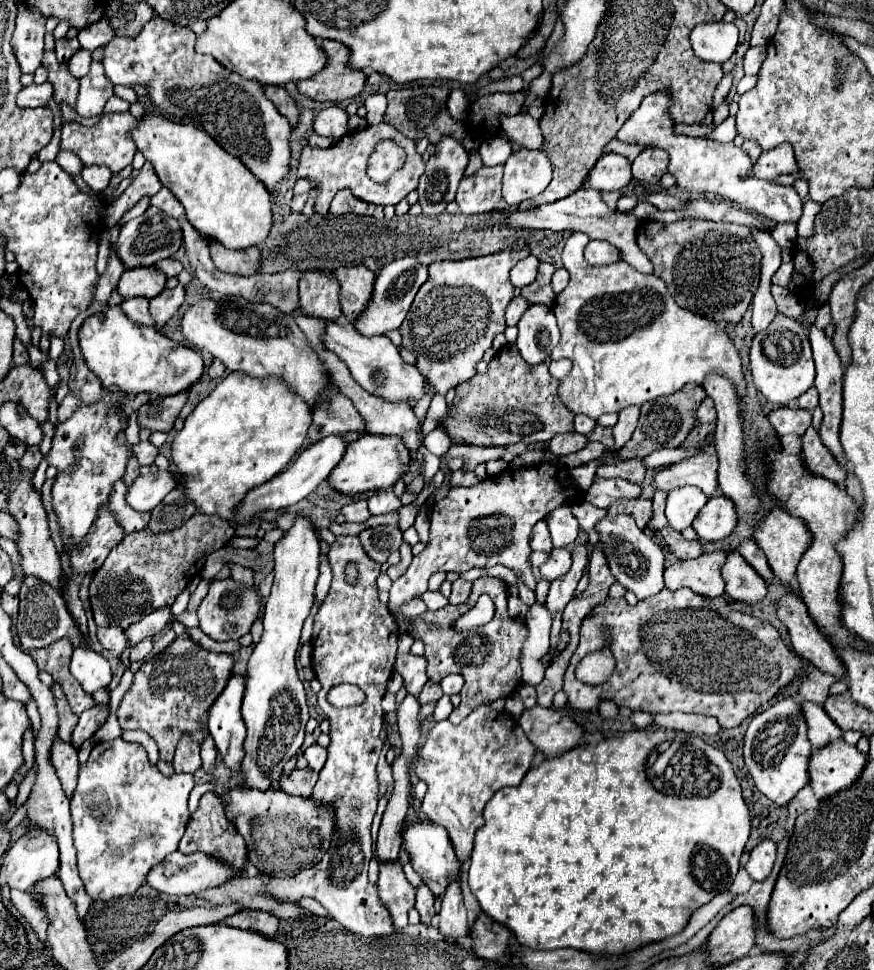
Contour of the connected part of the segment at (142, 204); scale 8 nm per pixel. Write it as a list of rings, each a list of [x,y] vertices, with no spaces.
[[[144,196],[132,209],[127,211],[123,217],[121,218],[120,222],[122,225],[126,224],[131,219],[134,219],[140,215],[143,215],[150,206],[150,198]]]

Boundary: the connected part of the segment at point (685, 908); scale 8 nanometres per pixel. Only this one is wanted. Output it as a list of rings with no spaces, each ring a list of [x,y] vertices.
[[[618,731],[596,745],[578,745],[562,755],[544,759],[538,767],[532,767],[524,775],[520,785],[504,787],[488,801],[488,805],[484,807],[484,825],[476,831],[474,837],[468,885],[478,899],[482,911],[494,921],[508,927],[516,935],[516,941],[524,947],[534,950],[570,948],[590,953],[626,953],[680,933],[686,927],[694,909],[708,903],[718,893],[728,891],[736,877],[738,861],[748,841],[748,835],[750,813],[742,799],[736,773],[720,749],[708,745],[700,737],[692,737],[680,731]]]

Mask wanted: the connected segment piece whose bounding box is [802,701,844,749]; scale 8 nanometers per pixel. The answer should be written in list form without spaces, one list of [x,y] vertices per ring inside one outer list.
[[[804,701],[802,707],[804,707],[806,723],[808,723],[808,735],[810,735],[812,749],[822,749],[824,745],[844,737],[844,731],[840,727],[836,727],[836,723],[824,713],[824,709],[820,705]]]

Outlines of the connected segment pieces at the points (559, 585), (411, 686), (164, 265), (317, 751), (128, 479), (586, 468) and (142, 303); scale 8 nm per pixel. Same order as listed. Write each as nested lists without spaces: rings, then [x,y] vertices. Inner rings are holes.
[[[578,545],[574,551],[572,551],[572,567],[568,571],[568,575],[564,575],[564,579],[556,579],[552,581],[550,585],[550,593],[548,593],[548,599],[546,599],[546,607],[550,609],[552,615],[556,613],[562,613],[562,609],[570,603],[570,599],[574,597],[574,591],[576,591],[576,585],[586,569],[586,561],[588,561],[588,551],[584,545]]]
[[[398,654],[394,664],[394,671],[402,675],[404,685],[408,693],[420,695],[424,683],[428,681],[426,675],[426,657],[416,657],[416,655]]]
[[[174,257],[162,259],[160,263],[156,263],[156,267],[158,267],[160,271],[164,271],[168,277],[178,277],[178,273],[184,269],[184,267],[182,267],[182,263],[180,263],[178,259],[174,259]]]
[[[312,745],[312,747],[308,747],[304,751],[304,757],[308,761],[308,767],[318,773],[324,767],[324,763],[326,763],[326,749],[320,747],[320,745]]]
[[[130,455],[130,459],[128,459],[128,467],[126,467],[126,475],[122,477],[122,481],[130,487],[138,475],[140,475],[140,463],[138,463],[136,455]]]
[[[590,461],[590,463],[580,465],[580,467],[574,467],[574,469],[570,471],[572,481],[576,483],[576,487],[578,487],[582,493],[592,485],[592,481],[594,481],[594,477],[596,477],[596,467],[598,467],[598,463],[596,463],[596,461]]]
[[[132,297],[132,299],[124,299],[120,303],[120,309],[124,311],[124,315],[128,319],[132,319],[138,325],[148,325],[148,327],[156,327],[152,323],[152,317],[148,313],[148,299],[146,297]]]

